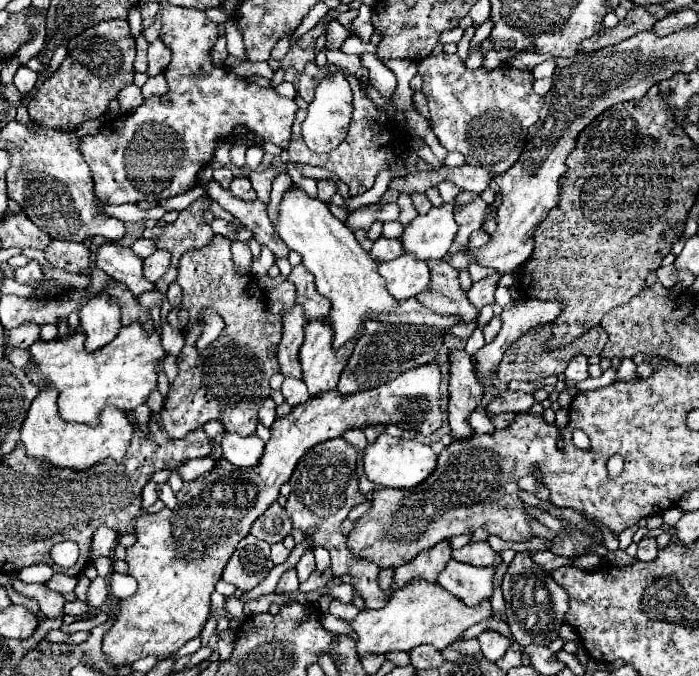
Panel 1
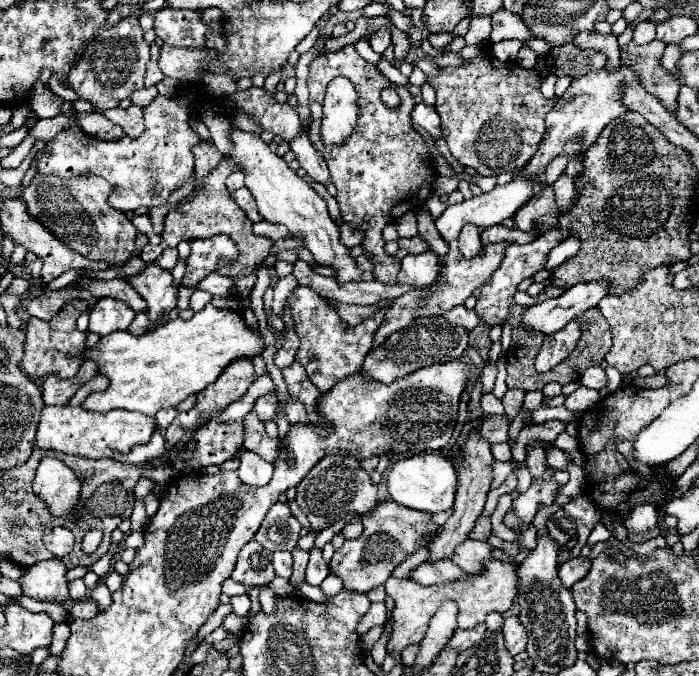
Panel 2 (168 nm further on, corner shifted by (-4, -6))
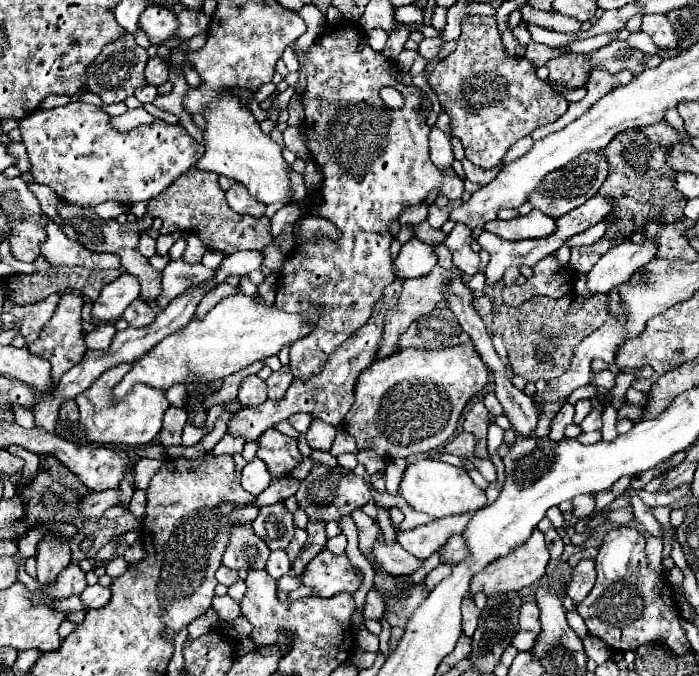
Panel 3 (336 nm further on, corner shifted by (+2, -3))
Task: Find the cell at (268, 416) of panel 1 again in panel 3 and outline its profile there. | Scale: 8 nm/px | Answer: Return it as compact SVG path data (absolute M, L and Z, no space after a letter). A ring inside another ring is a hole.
M250 375L240 383L238 401L242 407L258 407L266 401L266 383L258 375Z

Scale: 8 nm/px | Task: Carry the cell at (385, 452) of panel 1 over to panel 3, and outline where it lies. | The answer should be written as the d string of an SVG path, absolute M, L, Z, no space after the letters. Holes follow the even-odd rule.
M416 459L414 463L408 465L404 479L400 483L400 495L416 511L428 513L436 519L448 517L448 515L462 515L462 513L470 513L486 507L486 493L472 483L466 467L454 467L432 459Z

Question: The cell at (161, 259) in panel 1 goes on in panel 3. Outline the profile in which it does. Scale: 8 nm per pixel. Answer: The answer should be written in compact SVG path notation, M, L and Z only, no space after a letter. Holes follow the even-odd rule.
M174 231L174 233L170 233L170 235L160 235L158 239L156 239L156 249L158 249L158 255L168 255L168 249L174 245L174 241L176 239L180 239L182 237L182 231Z

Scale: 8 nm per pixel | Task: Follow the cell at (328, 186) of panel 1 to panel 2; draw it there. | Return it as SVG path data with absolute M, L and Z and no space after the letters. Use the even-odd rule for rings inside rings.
M302 130L300 136L292 140L290 150L296 154L296 162L300 164L300 168L304 168L314 182L320 182L322 186L328 186L328 182L330 182L328 166L326 166L322 154L312 148L312 144L306 136L306 130Z

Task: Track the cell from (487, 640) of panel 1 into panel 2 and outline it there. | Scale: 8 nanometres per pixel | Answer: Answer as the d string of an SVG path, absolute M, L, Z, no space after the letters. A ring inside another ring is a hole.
M516 616L506 618L506 624L502 626L502 636L504 636L506 650L508 650L512 656L516 656L516 654L520 654L520 652L526 650L526 640L528 640L528 636L526 636L526 630L524 630L524 626L518 622Z

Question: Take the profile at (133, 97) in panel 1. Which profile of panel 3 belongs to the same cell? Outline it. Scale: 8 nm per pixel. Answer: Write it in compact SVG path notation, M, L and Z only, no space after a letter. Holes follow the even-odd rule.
M144 85L140 89L134 91L134 97L140 101L140 103L152 103L156 99L156 87L154 85Z

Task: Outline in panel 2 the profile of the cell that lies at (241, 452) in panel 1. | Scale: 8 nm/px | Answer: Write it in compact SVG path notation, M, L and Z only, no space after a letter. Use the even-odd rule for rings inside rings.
M240 450L238 454L240 458L240 466L238 466L238 476L244 484L250 486L264 486L274 472L274 466L266 460L262 460L258 454L250 452L250 450Z

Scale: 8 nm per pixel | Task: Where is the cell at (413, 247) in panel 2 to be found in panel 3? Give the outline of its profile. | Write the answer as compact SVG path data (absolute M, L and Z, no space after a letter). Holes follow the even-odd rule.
M424 221L424 223L420 223L420 225L416 225L414 227L414 237L418 237L418 239L422 239L424 243L442 243L444 239L446 239L446 233L442 231L442 229L432 229L430 225L428 225L428 221Z

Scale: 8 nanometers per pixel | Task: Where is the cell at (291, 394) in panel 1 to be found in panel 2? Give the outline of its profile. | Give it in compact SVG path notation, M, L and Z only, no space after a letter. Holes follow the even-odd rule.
M288 398L288 402L286 402L286 416L288 416L290 424L294 424L294 422L308 422L304 404L302 402L294 402L294 398Z

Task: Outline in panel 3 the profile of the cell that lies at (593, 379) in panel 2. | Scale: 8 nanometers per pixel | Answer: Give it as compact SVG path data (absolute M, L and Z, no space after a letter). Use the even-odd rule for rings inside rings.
M606 369L606 371L600 371L600 373L596 375L596 385L598 385L598 387L604 387L604 389L612 389L612 387L616 385L616 375L610 373L608 369Z

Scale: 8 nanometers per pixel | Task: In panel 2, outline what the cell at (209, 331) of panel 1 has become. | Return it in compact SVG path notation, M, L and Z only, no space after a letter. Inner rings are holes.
M206 304L204 310L196 312L190 320L172 318L142 336L134 336L128 330L108 334L102 336L98 344L84 350L82 362L94 360L98 374L108 378L110 384L102 392L92 392L82 406L84 410L102 414L112 408L122 408L154 416L160 408L176 406L188 396L204 390L234 358L252 358L262 350L262 338L246 328L240 314L230 314L228 310L220 310L210 304Z

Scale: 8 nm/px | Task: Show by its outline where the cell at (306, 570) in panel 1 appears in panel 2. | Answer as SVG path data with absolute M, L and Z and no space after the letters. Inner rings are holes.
M314 548L310 552L310 562L306 568L306 582L312 586L320 586L326 576L328 576L328 564L322 558L322 550Z

